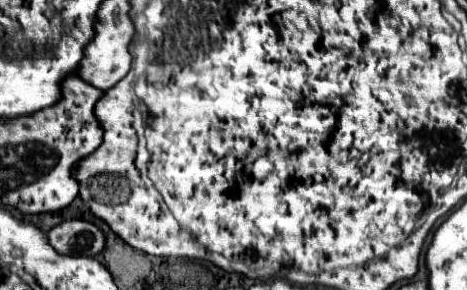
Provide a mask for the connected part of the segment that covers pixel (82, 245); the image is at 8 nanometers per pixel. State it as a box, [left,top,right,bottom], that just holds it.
[47,219,105,257]

